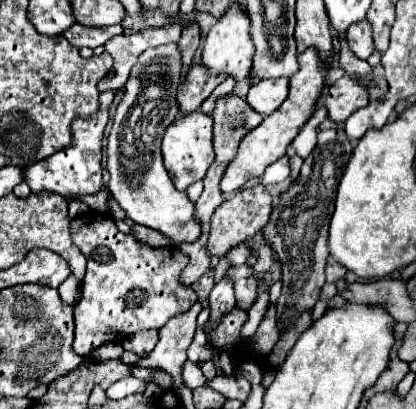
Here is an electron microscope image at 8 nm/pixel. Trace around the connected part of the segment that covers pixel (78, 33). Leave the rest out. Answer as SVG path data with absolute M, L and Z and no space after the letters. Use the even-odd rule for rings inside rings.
M73 24L67 32L65 38L69 42L73 42L73 46L81 48L81 46L89 46L89 48L97 48L97 46L105 46L105 42L117 34L123 34L123 26L101 26L101 28L91 28L91 26L81 26L81 24Z

